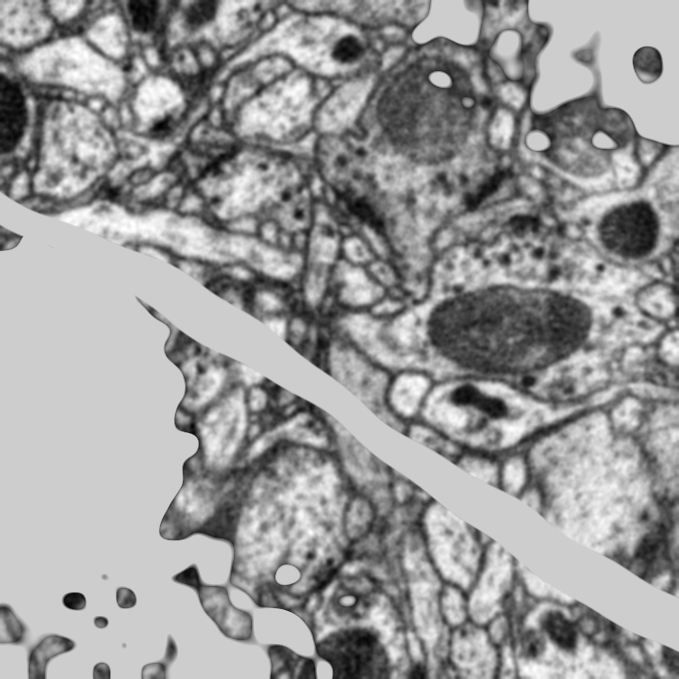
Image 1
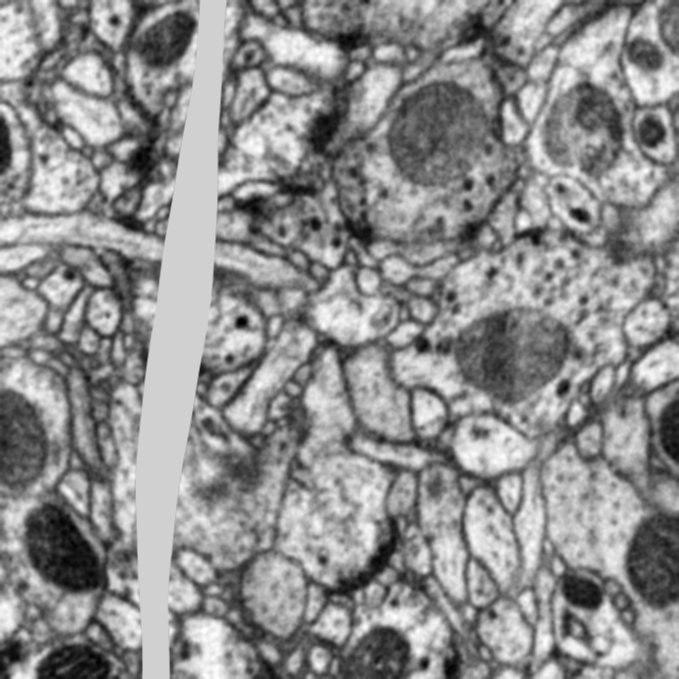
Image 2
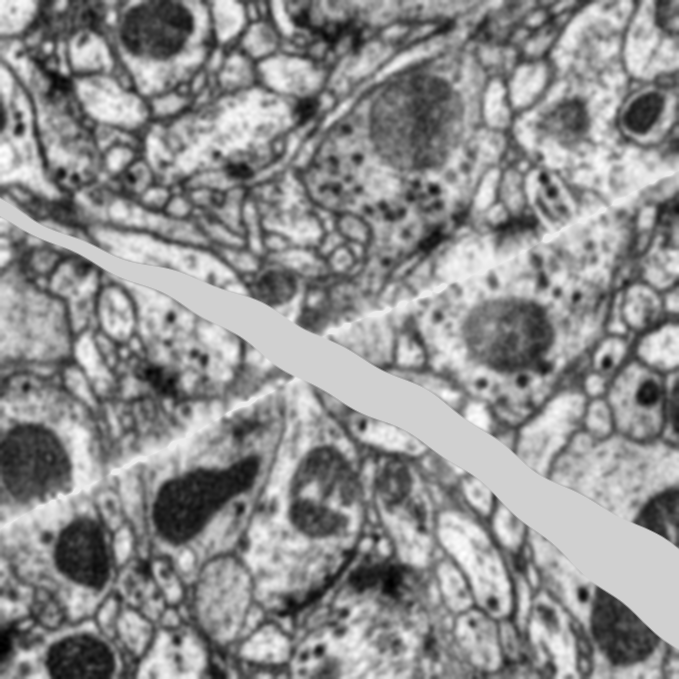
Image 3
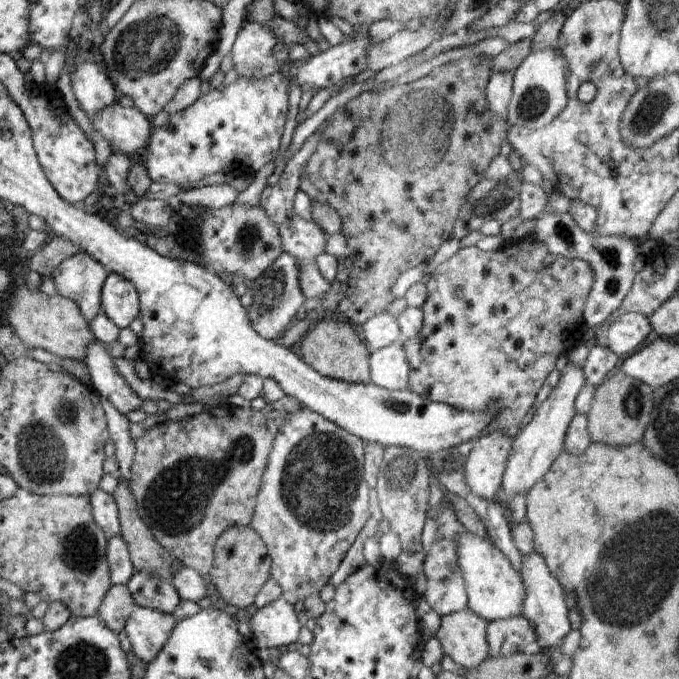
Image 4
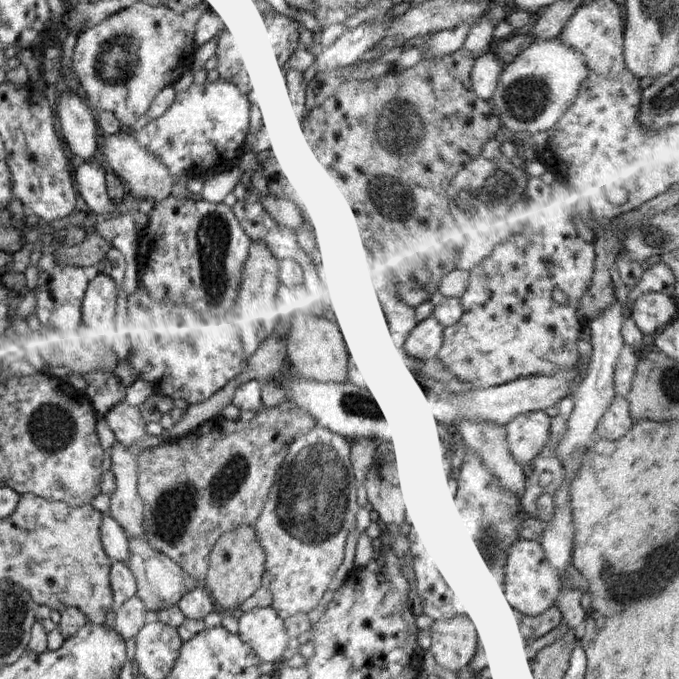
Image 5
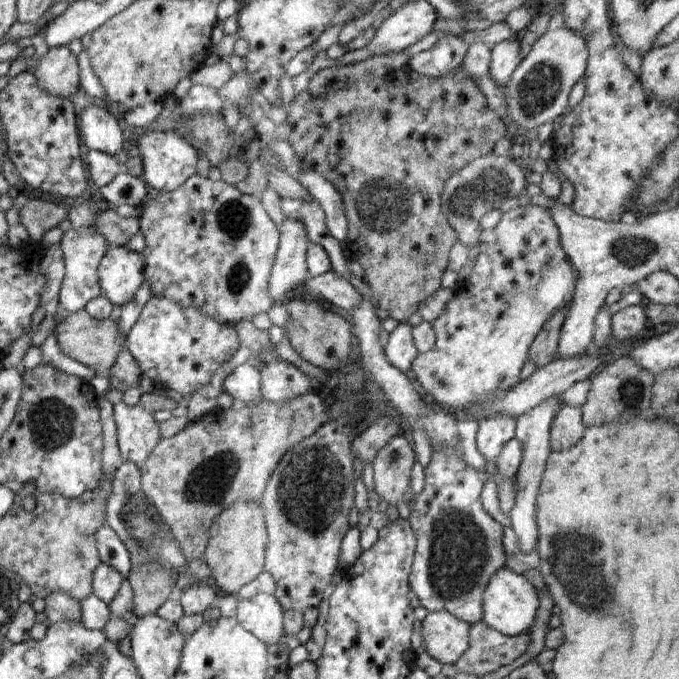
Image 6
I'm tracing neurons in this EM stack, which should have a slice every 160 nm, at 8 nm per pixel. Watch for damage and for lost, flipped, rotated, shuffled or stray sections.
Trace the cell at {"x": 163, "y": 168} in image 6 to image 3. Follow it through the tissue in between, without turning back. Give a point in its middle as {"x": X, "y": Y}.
{"x": 104, "y": 98}

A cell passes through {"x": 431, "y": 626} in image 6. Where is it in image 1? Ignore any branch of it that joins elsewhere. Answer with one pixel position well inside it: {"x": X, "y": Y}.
{"x": 472, "y": 652}

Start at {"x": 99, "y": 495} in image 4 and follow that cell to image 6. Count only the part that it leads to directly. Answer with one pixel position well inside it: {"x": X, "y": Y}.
{"x": 112, "y": 550}

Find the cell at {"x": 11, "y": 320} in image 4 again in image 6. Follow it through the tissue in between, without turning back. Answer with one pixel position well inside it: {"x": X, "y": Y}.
{"x": 94, "y": 343}

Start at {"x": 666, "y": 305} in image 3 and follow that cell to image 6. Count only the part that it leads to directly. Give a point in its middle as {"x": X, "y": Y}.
{"x": 661, "y": 288}

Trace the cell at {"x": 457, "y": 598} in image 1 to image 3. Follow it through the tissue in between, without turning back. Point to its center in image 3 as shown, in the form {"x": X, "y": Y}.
{"x": 456, "y": 592}

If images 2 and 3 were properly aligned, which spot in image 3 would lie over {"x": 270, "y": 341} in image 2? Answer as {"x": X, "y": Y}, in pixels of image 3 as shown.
{"x": 240, "y": 345}

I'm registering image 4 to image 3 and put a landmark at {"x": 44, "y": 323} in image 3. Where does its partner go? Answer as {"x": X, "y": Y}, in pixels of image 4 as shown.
{"x": 50, "y": 318}

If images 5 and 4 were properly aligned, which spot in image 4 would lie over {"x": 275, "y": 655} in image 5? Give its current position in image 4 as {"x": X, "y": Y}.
{"x": 281, "y": 644}

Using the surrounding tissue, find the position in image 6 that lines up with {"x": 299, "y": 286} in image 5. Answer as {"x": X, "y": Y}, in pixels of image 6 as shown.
{"x": 328, "y": 275}

